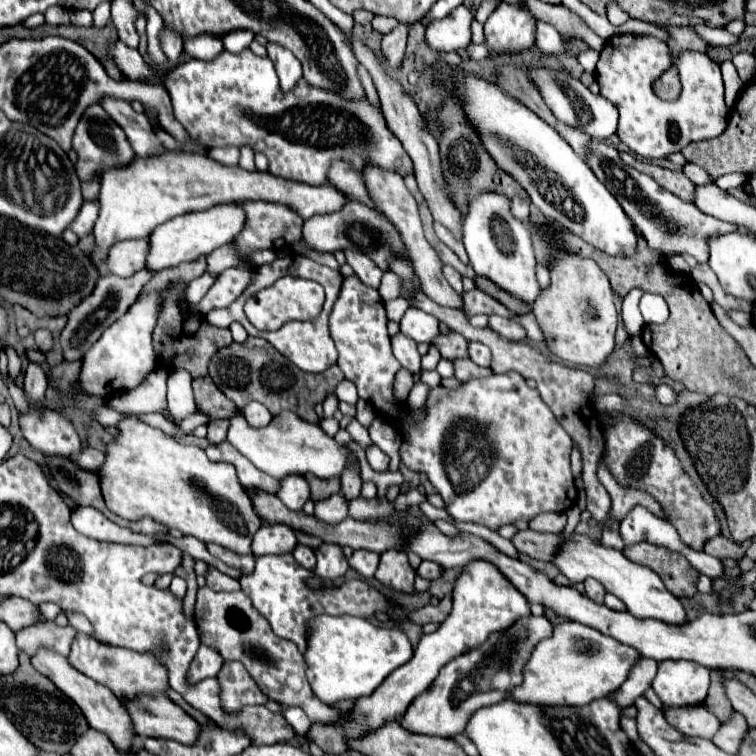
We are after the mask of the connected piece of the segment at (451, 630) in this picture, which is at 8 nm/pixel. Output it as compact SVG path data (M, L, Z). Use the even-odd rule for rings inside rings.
M476 559L474 563L470 563L470 567L466 567L466 571L458 575L454 583L452 609L448 617L440 623L440 627L434 633L424 635L420 639L412 659L402 667L398 667L388 679L384 679L384 683L372 695L358 699L352 717L346 723L342 725L316 723L312 725L308 737L312 737L322 747L324 753L338 755L346 751L348 747L342 741L344 737L362 735L366 731L378 729L386 721L394 721L398 715L404 715L412 699L430 687L430 683L436 679L436 675L448 661L466 653L472 647L482 645L490 633L502 631L504 627L510 627L518 617L526 617L526 615L530 615L526 597L498 571L498 567L492 567L492 563Z

